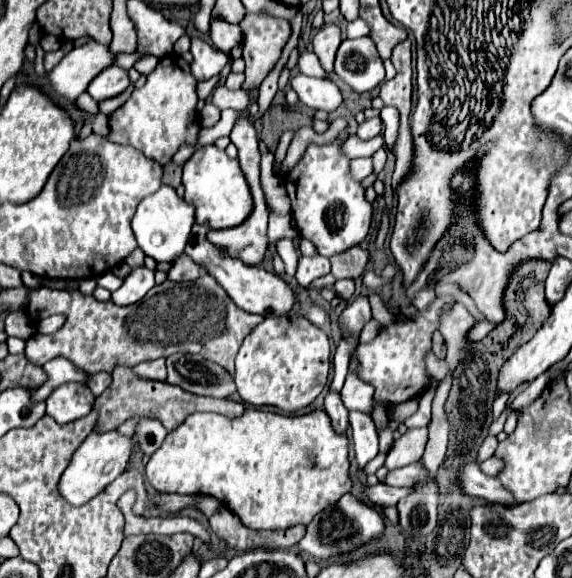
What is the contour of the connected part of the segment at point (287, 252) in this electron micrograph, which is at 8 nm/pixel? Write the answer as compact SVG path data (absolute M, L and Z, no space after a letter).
M282 238L282 240L278 240L278 246L276 246L276 248L278 248L280 258L282 258L284 264L286 264L288 276L294 276L294 274L296 274L296 268L298 268L298 260L300 260L300 254L298 254L296 246L292 244L292 240Z

